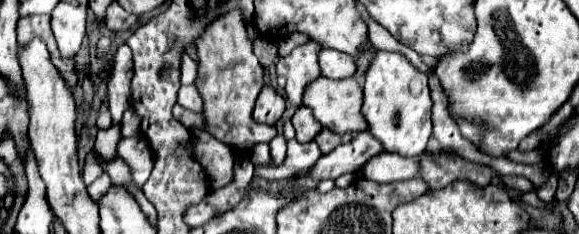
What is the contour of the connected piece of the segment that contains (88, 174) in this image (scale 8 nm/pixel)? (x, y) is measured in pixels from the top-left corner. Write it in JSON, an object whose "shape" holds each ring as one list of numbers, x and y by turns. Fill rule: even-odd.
{"shape":[[89,153,83,168,83,181,86,186,89,186,93,181,95,181,95,179,97,179,97,177,101,177,101,169,99,169,99,165,95,163,93,153]]}

